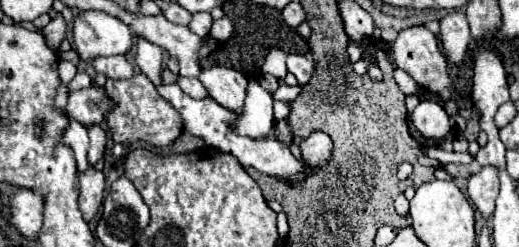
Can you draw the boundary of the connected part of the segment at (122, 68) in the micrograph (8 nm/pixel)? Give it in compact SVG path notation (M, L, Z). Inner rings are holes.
M105 56L93 60L93 70L103 72L107 78L131 78L133 76L133 66L125 60L125 56Z

